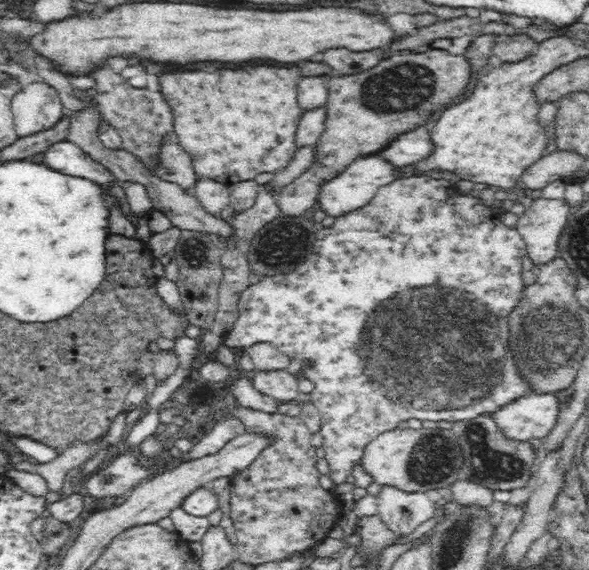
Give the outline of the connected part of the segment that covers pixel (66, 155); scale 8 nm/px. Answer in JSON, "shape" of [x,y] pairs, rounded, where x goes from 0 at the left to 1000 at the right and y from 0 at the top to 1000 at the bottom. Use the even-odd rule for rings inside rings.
{"shape":[[[112,244],[85,254],[73,267],[76,286],[114,307],[143,309],[168,318],[180,328],[195,316],[188,304],[161,286],[129,251]]]}

